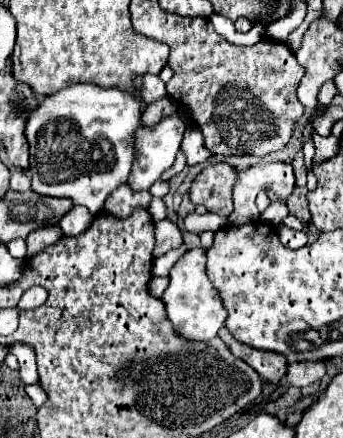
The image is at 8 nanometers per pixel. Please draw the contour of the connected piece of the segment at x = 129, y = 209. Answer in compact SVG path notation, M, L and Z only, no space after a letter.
M119 185L105 201L105 211L115 215L115 217L129 217L133 213L133 209L137 207L149 207L151 203L151 193L141 191L141 193L131 193L129 185Z

